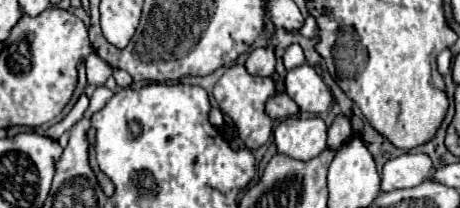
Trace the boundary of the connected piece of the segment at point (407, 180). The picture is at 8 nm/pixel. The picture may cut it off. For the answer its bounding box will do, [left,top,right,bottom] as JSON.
[382,153,432,191]

